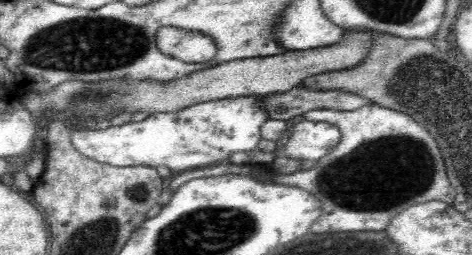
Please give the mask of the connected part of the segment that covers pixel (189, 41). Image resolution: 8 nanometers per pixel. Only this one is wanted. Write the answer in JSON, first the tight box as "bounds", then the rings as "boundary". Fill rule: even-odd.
{"bounds":[156,26,216,64],"boundary":[[[164,26],[162,30],[158,30],[156,40],[158,40],[158,52],[178,58],[180,62],[200,64],[216,56],[214,40],[204,34],[184,32],[172,26]]]}

